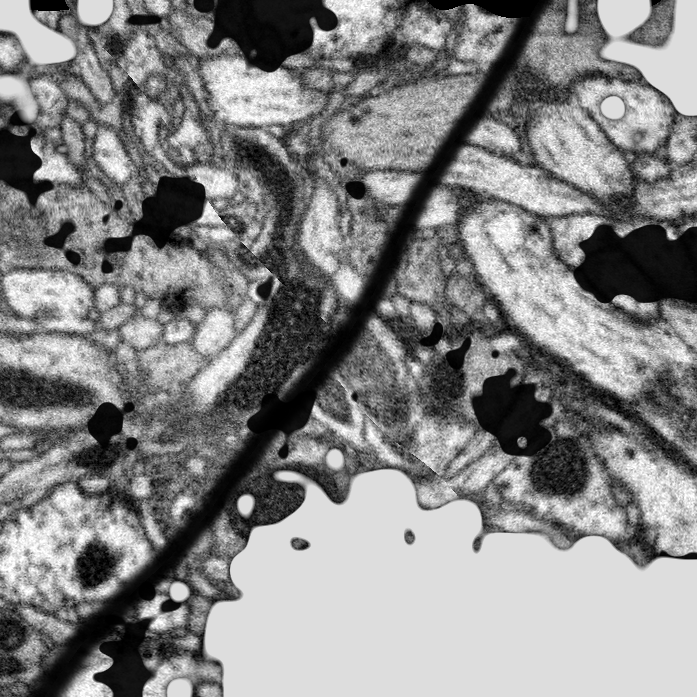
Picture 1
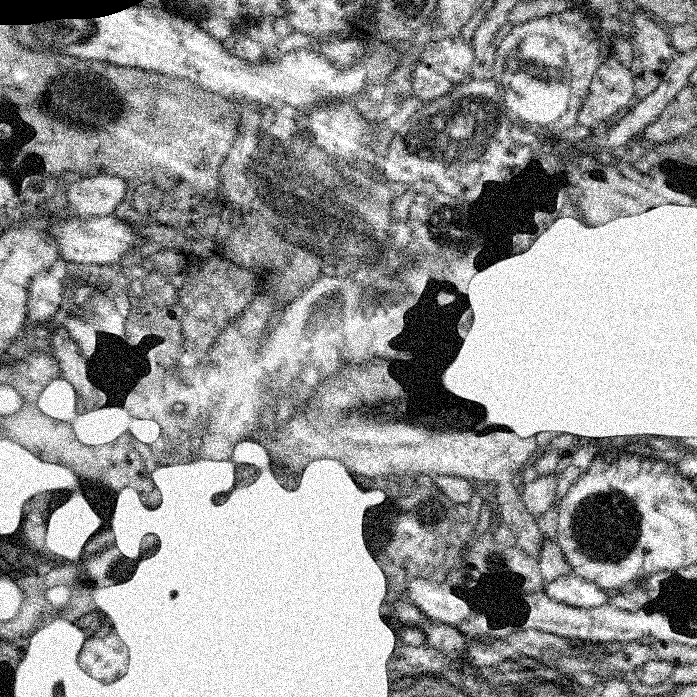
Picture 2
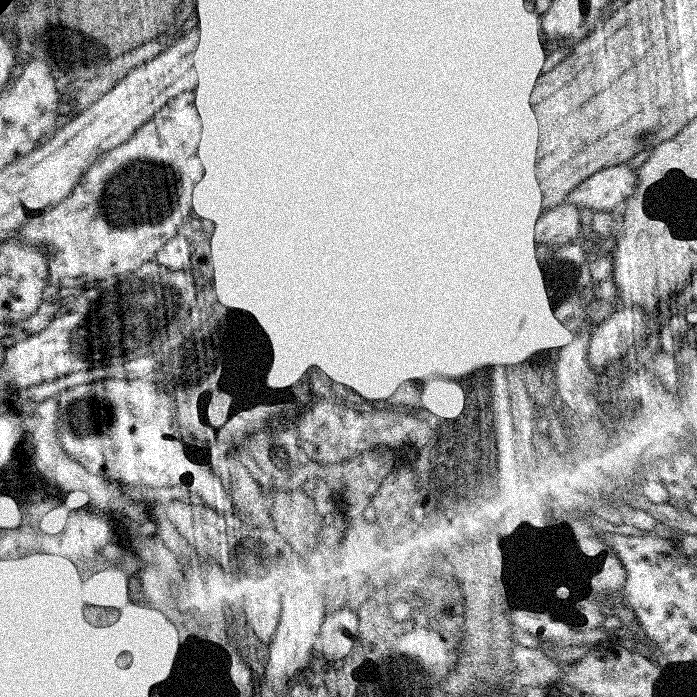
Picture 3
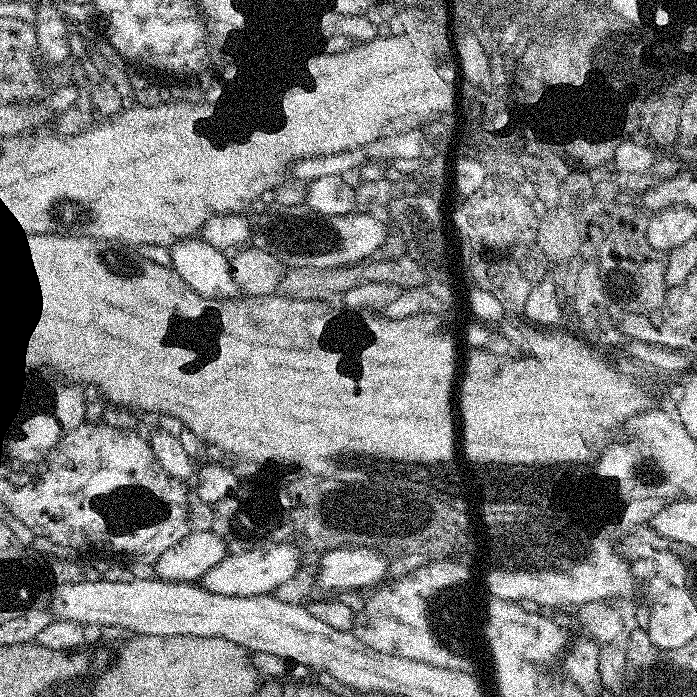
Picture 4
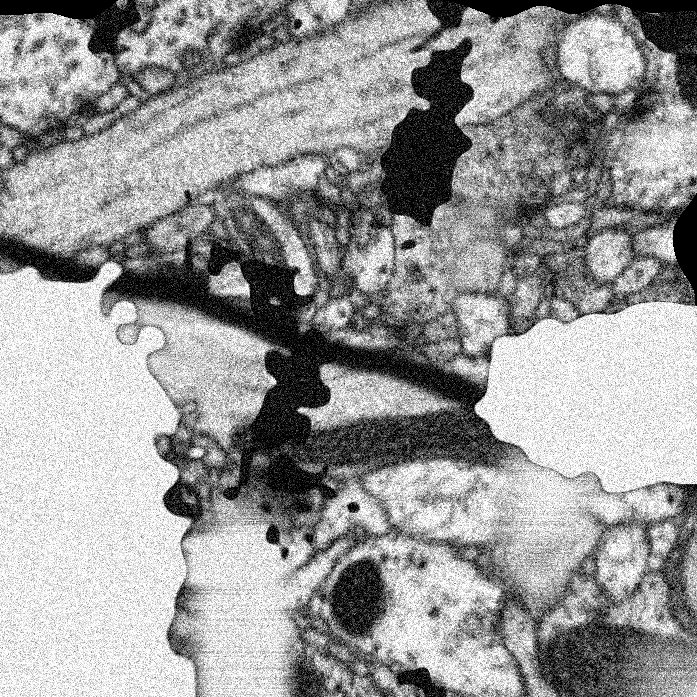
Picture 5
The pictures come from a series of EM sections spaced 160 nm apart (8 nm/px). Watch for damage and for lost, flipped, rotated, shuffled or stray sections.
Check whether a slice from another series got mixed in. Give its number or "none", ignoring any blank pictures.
none

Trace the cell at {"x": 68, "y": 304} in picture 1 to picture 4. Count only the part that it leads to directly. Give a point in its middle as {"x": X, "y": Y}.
{"x": 205, "y": 268}

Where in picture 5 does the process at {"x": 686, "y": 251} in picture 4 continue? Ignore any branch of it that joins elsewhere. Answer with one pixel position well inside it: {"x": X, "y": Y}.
{"x": 641, "y": 274}

